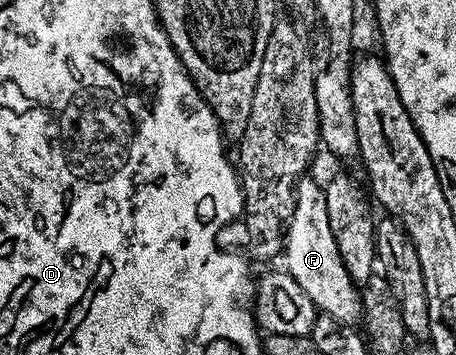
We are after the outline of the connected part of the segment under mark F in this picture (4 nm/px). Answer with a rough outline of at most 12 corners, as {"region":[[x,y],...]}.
{"region":[[296,182],[283,260],[321,314],[364,316],[346,271],[324,185]]}

